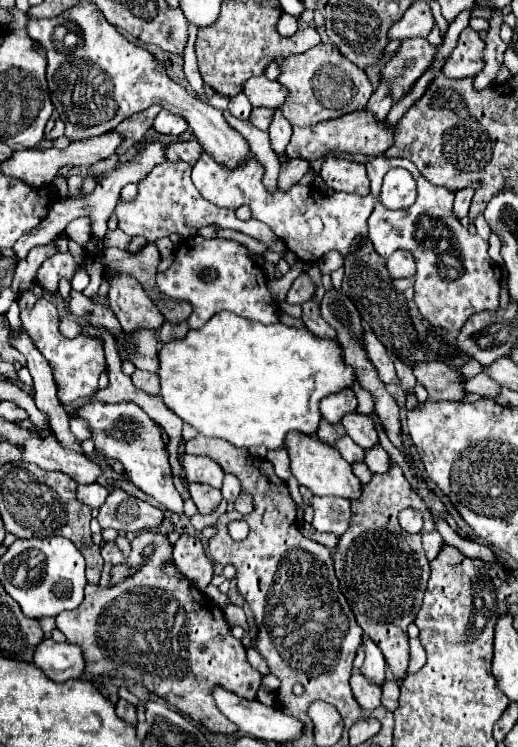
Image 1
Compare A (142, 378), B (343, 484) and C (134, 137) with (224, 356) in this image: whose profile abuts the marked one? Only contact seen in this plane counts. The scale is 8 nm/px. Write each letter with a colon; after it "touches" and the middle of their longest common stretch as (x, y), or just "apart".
A: touches (159, 382)
B: touches (296, 430)
C: apart

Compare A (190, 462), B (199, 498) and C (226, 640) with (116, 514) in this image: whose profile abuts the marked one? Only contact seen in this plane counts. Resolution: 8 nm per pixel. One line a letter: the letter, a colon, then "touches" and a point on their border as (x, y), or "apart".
A: apart
B: apart
C: touches (144, 531)

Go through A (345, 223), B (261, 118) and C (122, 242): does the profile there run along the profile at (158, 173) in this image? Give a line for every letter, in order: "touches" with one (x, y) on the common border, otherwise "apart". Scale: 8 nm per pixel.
A: touches (203, 195)
B: apart
C: touches (124, 232)

